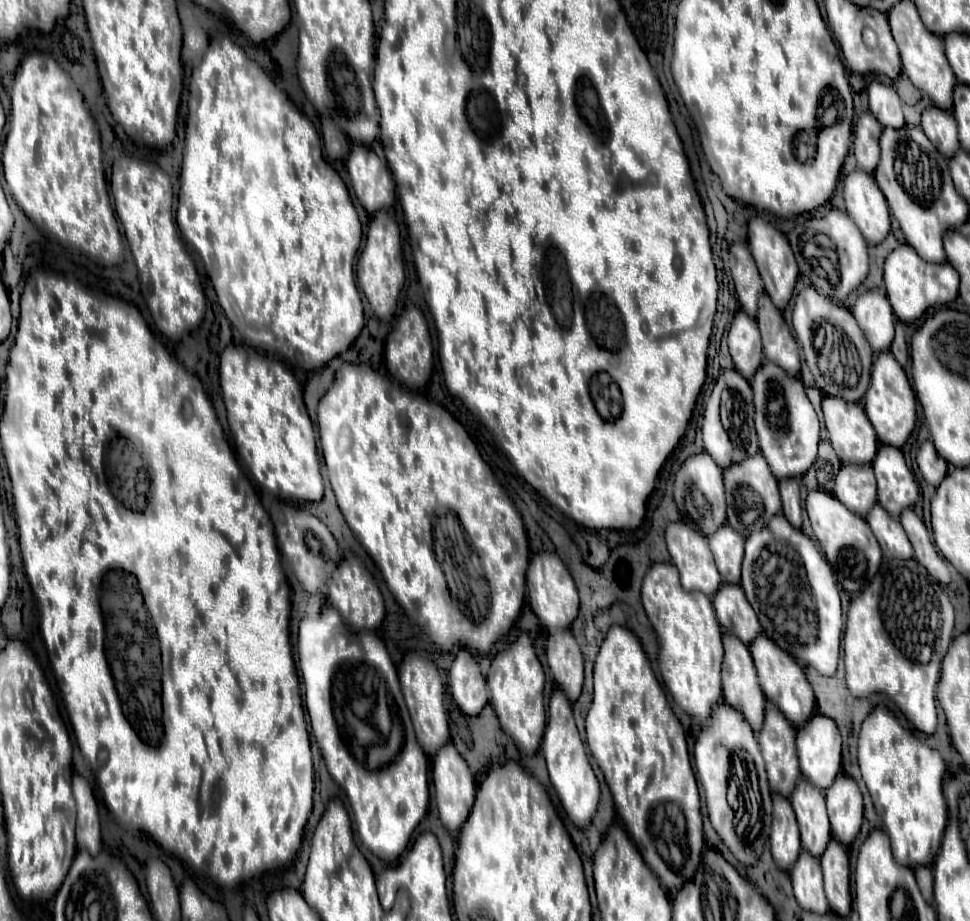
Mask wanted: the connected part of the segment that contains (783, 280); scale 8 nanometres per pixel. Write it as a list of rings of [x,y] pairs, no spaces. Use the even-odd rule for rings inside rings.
[[[757,216],[757,218],[749,220],[749,248],[751,248],[751,254],[753,254],[755,262],[757,262],[757,268],[761,272],[765,292],[771,296],[775,306],[779,310],[783,310],[787,306],[791,294],[793,294],[795,280],[797,280],[797,274],[799,274],[799,268],[797,268],[793,250],[791,250],[789,242],[787,242],[787,236],[783,232],[779,232],[771,222]]]

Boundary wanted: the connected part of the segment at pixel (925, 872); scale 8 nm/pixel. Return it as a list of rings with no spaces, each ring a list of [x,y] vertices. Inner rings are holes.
[[[915,866],[915,878],[917,878],[917,884],[925,896],[925,900],[929,904],[933,904],[933,872],[929,866]]]

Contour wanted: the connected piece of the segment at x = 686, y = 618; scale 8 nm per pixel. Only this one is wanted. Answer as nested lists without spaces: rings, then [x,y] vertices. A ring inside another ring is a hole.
[[[671,562],[653,564],[641,588],[643,608],[659,636],[659,666],[673,700],[701,724],[707,722],[713,704],[721,698],[721,626],[711,598],[681,590],[677,568]]]

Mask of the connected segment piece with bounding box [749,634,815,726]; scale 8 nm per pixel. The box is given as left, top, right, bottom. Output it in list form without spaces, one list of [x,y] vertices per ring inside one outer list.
[[[759,634],[751,646],[749,646],[753,660],[755,660],[755,668],[757,668],[757,676],[759,676],[759,684],[767,696],[767,700],[771,700],[773,704],[779,706],[779,710],[789,718],[789,722],[793,726],[801,726],[809,720],[809,716],[815,710],[815,696],[813,696],[813,688],[805,678],[803,668],[797,664],[797,660],[781,650],[771,638]]]

